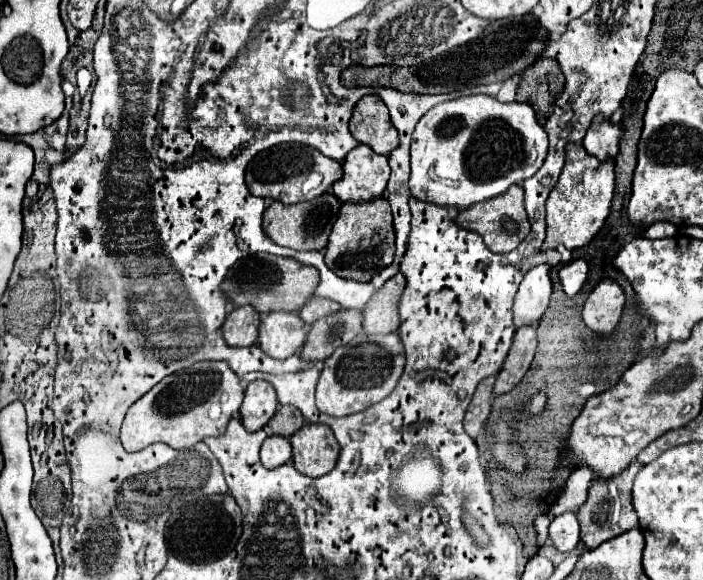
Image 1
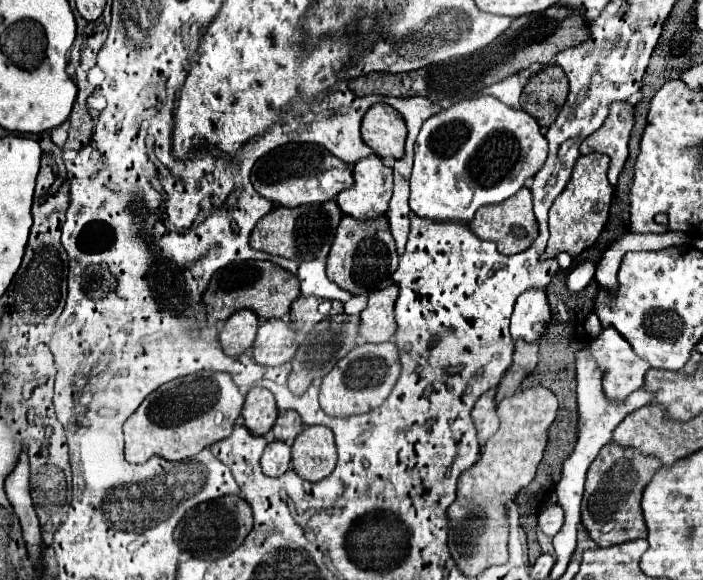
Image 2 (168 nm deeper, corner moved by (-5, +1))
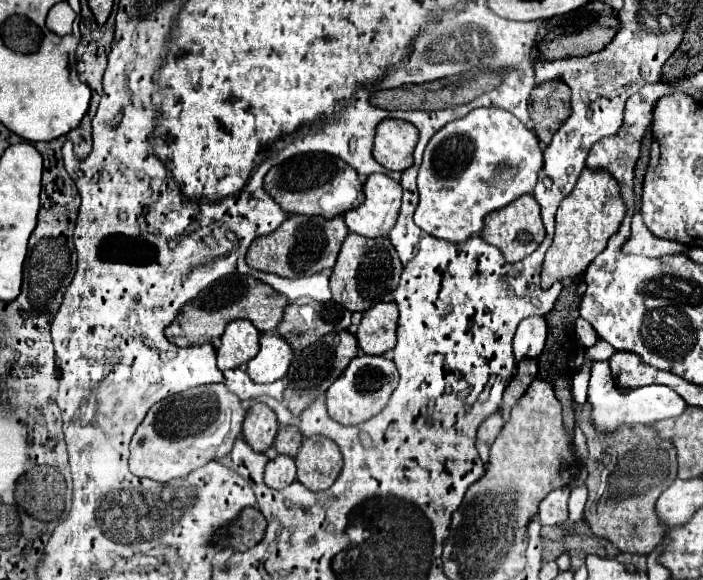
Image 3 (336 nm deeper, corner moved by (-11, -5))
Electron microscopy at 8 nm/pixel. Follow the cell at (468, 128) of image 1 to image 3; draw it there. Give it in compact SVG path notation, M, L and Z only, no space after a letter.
M476 108L468 116L446 124L428 142L418 172L420 204L414 222L434 238L454 244L464 242L480 234L486 214L534 190L542 162L536 134L516 116L500 108Z

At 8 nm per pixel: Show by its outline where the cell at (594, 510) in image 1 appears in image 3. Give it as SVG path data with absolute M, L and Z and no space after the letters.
M590 406L576 416L580 430L586 436L588 470L586 488L588 502L584 518L598 538L610 540L620 552L650 554L656 542L662 540L666 528L658 522L656 500L676 478L676 448L672 442L660 438L650 424L622 426L612 434L600 434L590 418Z

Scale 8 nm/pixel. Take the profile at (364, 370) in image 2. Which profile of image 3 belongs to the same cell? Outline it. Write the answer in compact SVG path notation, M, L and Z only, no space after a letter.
M368 354L356 356L326 392L326 406L330 418L340 424L362 424L370 420L386 406L390 394L398 386L398 378L400 376L392 360L384 356L368 356Z

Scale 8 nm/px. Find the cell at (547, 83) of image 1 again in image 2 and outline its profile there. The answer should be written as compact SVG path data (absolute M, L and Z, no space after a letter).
M548 64L528 80L522 90L520 106L532 114L542 128L548 128L556 120L566 96L568 80L564 70L558 64Z

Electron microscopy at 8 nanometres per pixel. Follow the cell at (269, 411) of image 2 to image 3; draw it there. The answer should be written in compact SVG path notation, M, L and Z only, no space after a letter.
M254 404L246 418L244 418L244 426L242 426L242 434L244 440L252 446L252 450L256 452L266 452L276 434L278 434L278 422L276 422L276 414L272 414L272 410L264 404Z

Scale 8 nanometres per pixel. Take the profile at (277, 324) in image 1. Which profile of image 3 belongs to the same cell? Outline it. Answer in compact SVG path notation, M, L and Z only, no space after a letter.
M278 334L260 336L260 352L248 362L248 376L256 384L270 384L280 380L292 360L292 350Z

